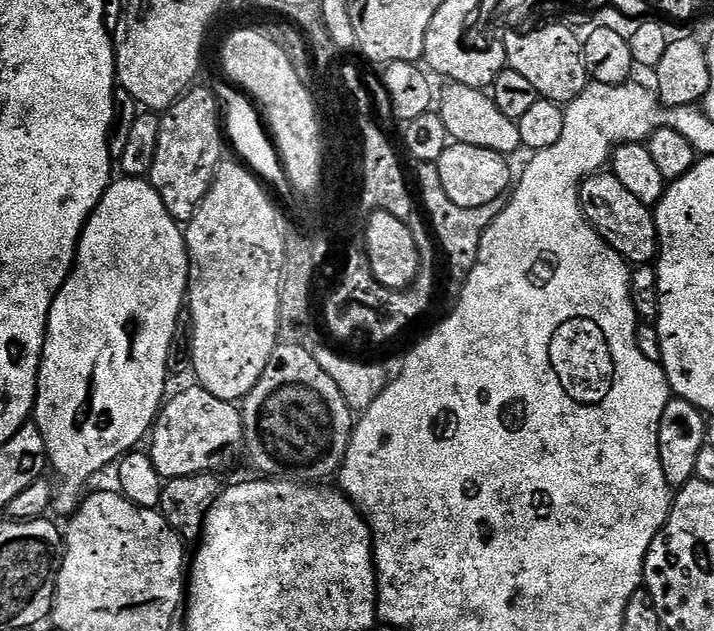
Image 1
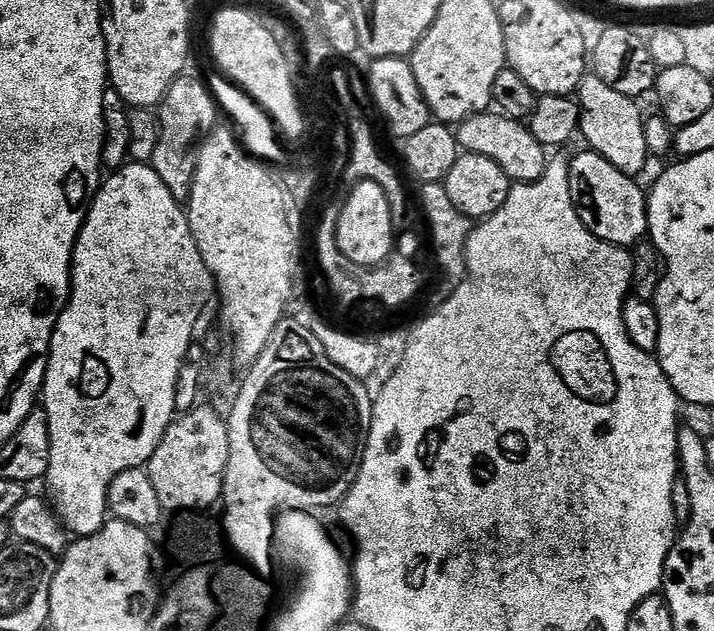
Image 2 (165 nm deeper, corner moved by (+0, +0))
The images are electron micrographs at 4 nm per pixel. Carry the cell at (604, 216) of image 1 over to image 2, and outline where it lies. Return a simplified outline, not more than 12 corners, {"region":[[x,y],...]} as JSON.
{"region":[[602,154],[568,170],[572,202],[598,238],[648,236],[648,197]]}

